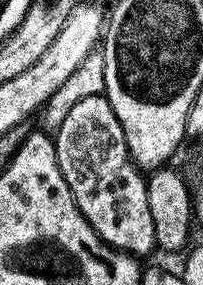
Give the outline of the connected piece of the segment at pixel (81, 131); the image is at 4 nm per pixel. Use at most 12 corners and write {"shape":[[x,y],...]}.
{"shape":[[104,95],[55,130],[59,170],[105,244],[157,248],[146,177]]}

